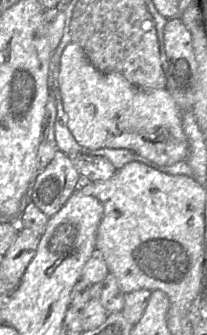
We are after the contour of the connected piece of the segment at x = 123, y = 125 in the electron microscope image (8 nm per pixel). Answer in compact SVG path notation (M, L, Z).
M74 42L62 52L59 86L68 128L79 145L88 149L128 149L158 165L187 159L189 144L183 130L183 112L166 89L142 90L118 72L99 71Z

